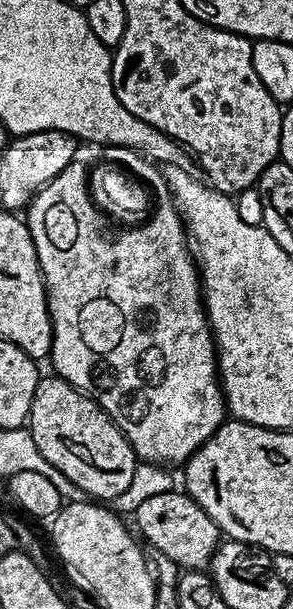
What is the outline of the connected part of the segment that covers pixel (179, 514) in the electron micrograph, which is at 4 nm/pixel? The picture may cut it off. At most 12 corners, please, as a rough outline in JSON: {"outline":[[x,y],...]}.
{"outline":[[187,492],[143,500],[135,529],[178,568],[203,571],[220,529]]}

